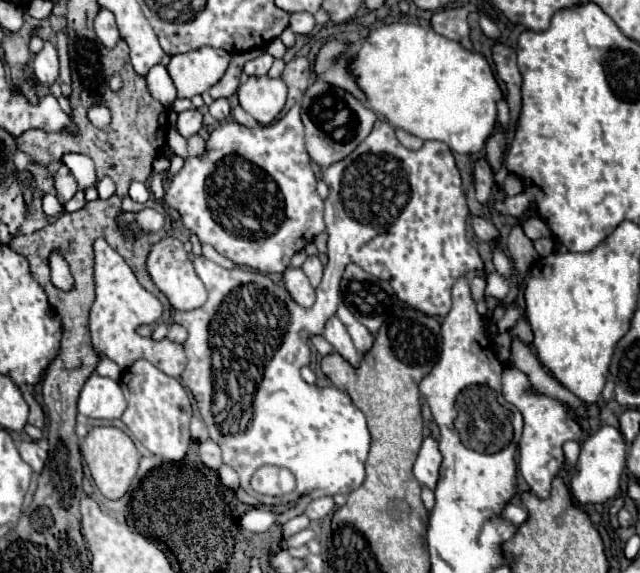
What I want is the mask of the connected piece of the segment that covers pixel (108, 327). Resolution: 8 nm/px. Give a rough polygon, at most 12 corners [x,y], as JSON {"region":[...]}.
{"region":[[103,238],[93,250],[95,352],[129,368],[153,362],[179,378],[183,346],[143,338],[159,298]]}

